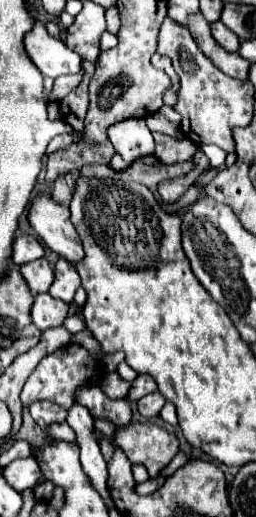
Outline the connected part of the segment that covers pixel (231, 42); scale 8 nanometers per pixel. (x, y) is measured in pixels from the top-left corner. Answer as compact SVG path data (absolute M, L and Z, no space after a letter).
M213 22L211 24L211 34L217 40L217 44L221 44L227 52L237 52L239 38L223 22Z

